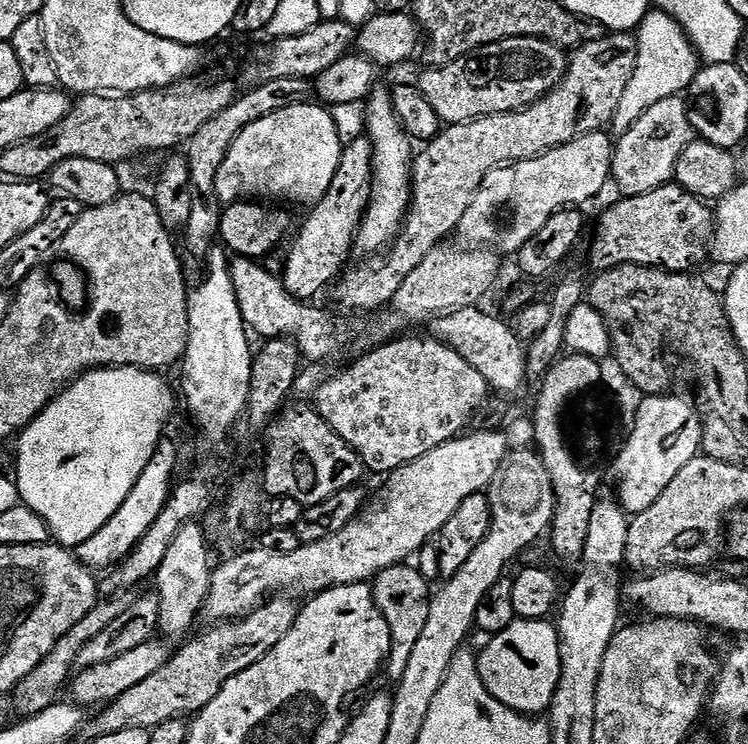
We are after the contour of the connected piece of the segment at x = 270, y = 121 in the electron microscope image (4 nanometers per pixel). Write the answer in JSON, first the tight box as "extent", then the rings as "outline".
{"extent":[217,102,342,205],"outline":[[[316,102],[290,105],[276,113],[267,114],[246,126],[229,148],[217,172],[217,198],[221,205],[241,202],[284,202],[297,200],[300,204],[317,204],[330,190],[334,174],[338,174],[338,162],[342,151],[342,137],[338,134],[331,111]]]}

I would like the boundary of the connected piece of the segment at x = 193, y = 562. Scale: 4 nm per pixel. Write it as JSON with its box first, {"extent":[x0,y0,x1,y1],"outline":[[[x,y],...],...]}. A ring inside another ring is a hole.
{"extent":[154,522,214,637],"outline":[[[193,522],[178,530],[174,542],[170,542],[170,550],[166,550],[166,558],[162,558],[162,566],[158,566],[154,577],[154,592],[160,598],[159,631],[165,632],[165,637],[187,637],[187,632],[191,630],[196,615],[201,615],[204,600],[208,597],[214,564],[213,561],[208,561],[208,540],[198,525],[199,523]]]}

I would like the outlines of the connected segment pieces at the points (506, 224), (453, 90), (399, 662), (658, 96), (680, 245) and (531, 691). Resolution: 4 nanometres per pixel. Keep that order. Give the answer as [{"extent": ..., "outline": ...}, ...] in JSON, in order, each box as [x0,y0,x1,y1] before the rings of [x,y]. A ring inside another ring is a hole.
[{"extent":[458,131,613,254],"outline":[[[607,131],[595,132],[529,160],[490,170],[462,214],[458,236],[468,246],[483,246],[500,254],[519,252],[554,213],[575,208],[598,194],[611,177],[613,151],[613,137]]]},{"extent":[418,36,568,125],"outline":[[[515,36],[486,44],[441,68],[429,67],[418,79],[418,87],[430,106],[438,110],[440,121],[445,125],[464,124],[496,112],[517,112],[542,99],[560,83],[568,71],[568,61],[565,49],[548,40]]]},{"extent":[371,563,433,681],"outline":[[[411,563],[395,564],[382,570],[374,577],[371,585],[378,610],[390,628],[392,649],[386,661],[386,672],[392,675],[393,681],[400,681],[406,670],[406,662],[410,662],[410,654],[414,654],[414,645],[422,638],[422,629],[430,619],[430,602],[433,589],[428,589],[428,580]]]},{"extent":[610,11,698,134],"outline":[[[649,11],[635,37],[638,58],[634,74],[630,78],[630,86],[626,86],[626,94],[622,94],[622,102],[618,102],[618,110],[610,125],[611,131],[616,134],[630,130],[630,126],[634,126],[634,122],[638,122],[638,118],[650,110],[650,106],[671,96],[687,93],[698,71],[698,57],[688,35],[680,29],[678,22],[674,22],[674,18],[664,12]]]},{"extent":[588,182,714,274],"outline":[[[669,182],[646,194],[623,197],[616,205],[601,214],[594,226],[596,226],[596,233],[592,236],[592,249],[588,252],[593,273],[599,274],[623,264],[662,268],[665,272],[688,272],[691,264],[698,263],[709,251],[714,227],[714,212],[705,201],[699,200],[679,184]]]},{"extent":[494,619,560,718],"outline":[[[517,619],[514,630],[509,631],[503,638],[497,639],[495,644],[496,688],[494,684],[494,698],[498,702],[502,702],[502,706],[520,713],[521,716],[536,718],[547,713],[552,706],[554,690],[558,686],[558,678],[560,677],[560,633],[557,625],[551,619]]]}]

